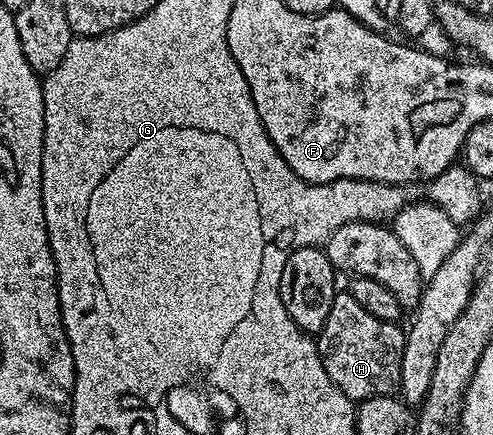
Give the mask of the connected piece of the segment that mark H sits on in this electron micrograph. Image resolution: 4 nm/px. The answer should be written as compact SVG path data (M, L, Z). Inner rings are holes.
M339 292L335 296L331 312L327 312L327 324L323 324L315 341L319 356L323 360L323 368L327 368L327 376L331 376L336 386L352 398L354 403L359 404L365 398L393 394L400 387L405 330L398 323L371 316L371 312L366 312L360 304L355 304L355 300L347 292Z

